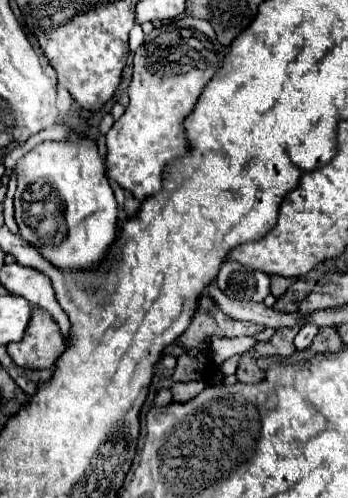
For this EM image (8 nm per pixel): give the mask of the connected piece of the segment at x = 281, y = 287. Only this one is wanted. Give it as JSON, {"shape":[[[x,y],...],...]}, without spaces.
{"shape":[[[275,275],[275,277],[271,277],[271,293],[275,297],[281,297],[293,283],[295,283],[293,277],[279,277],[279,275]]]}

